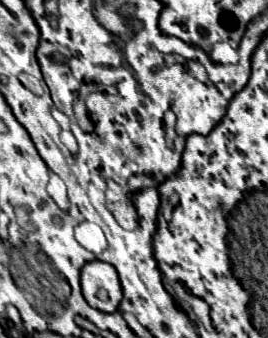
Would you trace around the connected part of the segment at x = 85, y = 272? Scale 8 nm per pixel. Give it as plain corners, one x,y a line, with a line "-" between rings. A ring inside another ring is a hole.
105,261
85,263
81,269
81,289
85,301
103,313
115,313
123,297
115,267

